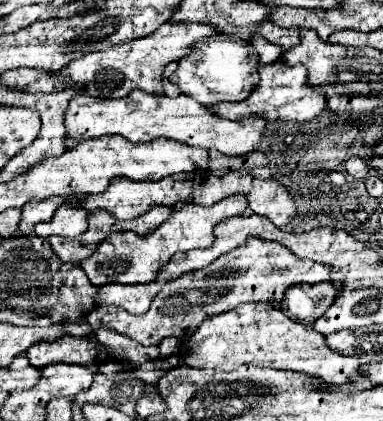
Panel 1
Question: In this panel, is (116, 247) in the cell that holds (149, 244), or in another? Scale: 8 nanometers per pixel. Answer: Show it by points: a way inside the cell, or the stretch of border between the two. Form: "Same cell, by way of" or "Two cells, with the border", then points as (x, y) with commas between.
Same cell, by way of (133, 246)

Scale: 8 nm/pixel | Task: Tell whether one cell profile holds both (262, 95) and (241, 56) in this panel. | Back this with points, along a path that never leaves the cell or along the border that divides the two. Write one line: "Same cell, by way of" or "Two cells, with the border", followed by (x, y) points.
Two cells, with the border (209, 106), (217, 105), (219, 102), (240, 102), (248, 98), (259, 81), (259, 64)

